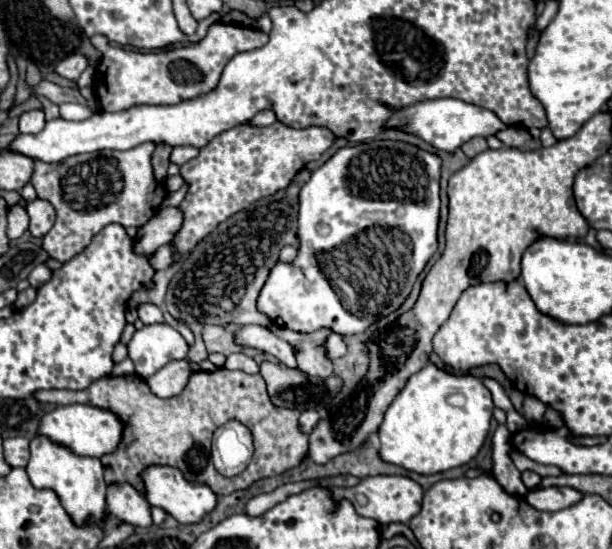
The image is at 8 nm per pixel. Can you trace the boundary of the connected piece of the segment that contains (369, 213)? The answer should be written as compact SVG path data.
M373 140L357 146L345 146L337 150L321 168L311 174L311 180L299 192L299 216L297 216L297 238L299 250L297 258L291 264L275 264L269 272L265 286L257 298L257 310L269 316L269 320L281 328L289 328L295 332L315 332L319 328L329 328L341 336L355 336L363 334L373 322L389 316L395 312L411 294L417 276L423 272L429 258L437 252L437 228L439 228L439 170L441 160L435 154L429 154L417 146L395 142L395 140Z

